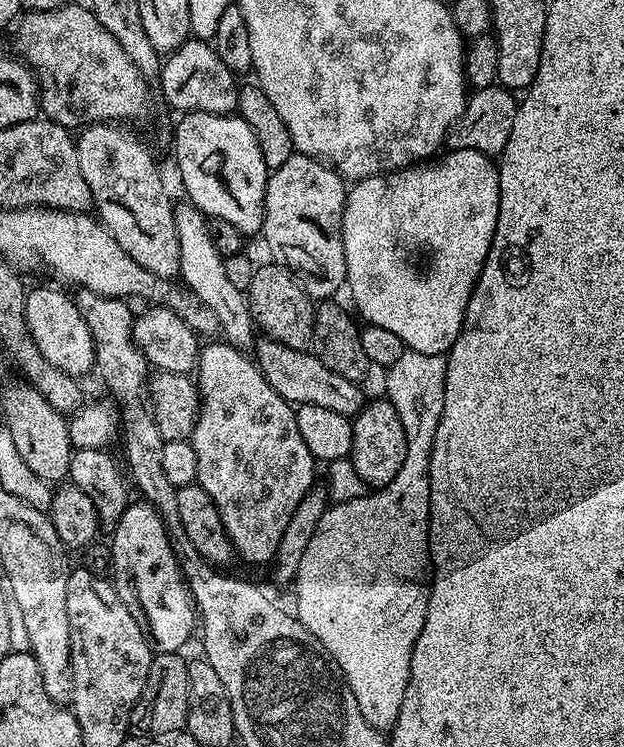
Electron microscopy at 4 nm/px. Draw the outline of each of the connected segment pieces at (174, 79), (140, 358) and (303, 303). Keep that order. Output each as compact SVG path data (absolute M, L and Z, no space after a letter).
M189 38L182 46L178 46L178 50L167 53L158 73L159 80L160 92L176 114L205 112L227 116L236 112L240 93L236 84L237 73L223 65L222 58L218 58L215 48L207 40Z
M79 288L75 291L73 300L86 326L90 329L91 337L94 338L96 372L100 374L103 384L114 396L112 398L116 399L118 405L122 440L124 436L130 474L143 495L141 497L151 504L163 519L173 547L176 540L180 540L176 532L186 532L186 530L183 529L182 520L179 517L176 488L166 478L162 468L162 450L165 440L161 438L161 432L157 428L155 415L146 393L150 365L132 338L135 319L127 301L121 297L98 295L88 288Z
M279 262L264 264L255 269L250 286L246 289L248 305L255 327L269 340L277 340L294 350L311 349L316 309L314 301L304 291L301 281Z

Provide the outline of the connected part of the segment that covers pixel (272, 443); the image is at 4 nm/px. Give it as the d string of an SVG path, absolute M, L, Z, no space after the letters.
M208 342L201 347L200 359L196 362L194 373L194 383L200 389L200 416L196 419L196 425L190 437L194 458L198 462L195 483L200 484L202 490L206 490L206 494L214 502L214 506L218 506L218 514L222 518L222 526L232 543L233 553L239 559L241 556L248 564L266 563L265 565L267 565L276 555L278 542L282 542L282 534L286 534L286 525L290 522L290 518L294 518L294 510L298 510L298 502L302 502L302 498L306 498L308 491L317 483L318 461L310 454L310 450L306 450L306 442L302 442L302 434L298 430L298 422L296 421L296 408L278 395L274 386L270 386L270 382L266 382L266 378L260 373L260 367L257 366L255 359L230 346L227 342L212 343L216 342Z

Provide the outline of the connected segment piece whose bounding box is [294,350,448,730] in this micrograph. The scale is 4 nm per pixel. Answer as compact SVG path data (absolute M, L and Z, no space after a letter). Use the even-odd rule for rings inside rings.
M405 351L398 362L391 364L386 369L388 376L384 380L386 399L398 410L398 418L402 418L402 430L406 430L406 458L402 462L402 470L394 474L394 478L385 488L378 488L369 491L367 494L354 498L352 501L343 501L341 504L333 503L322 514L318 522L318 530L314 530L314 538L310 538L310 546L302 554L302 562L298 566L298 574L294 581L296 588L296 608L294 615L296 619L314 634L314 638L319 640L321 646L332 655L340 671L344 673L344 680L350 686L354 698L358 698L358 710L362 710L362 718L370 722L370 726L381 730L390 730L396 724L398 710L402 706L402 694L408 685L408 675L410 674L410 654L414 654L414 642L418 634L422 634L422 622L428 613L428 589L430 584L430 557L428 554L428 503L430 502L430 454L432 453L432 443L434 434L438 430L438 422L442 418L442 406L444 405L444 391L446 390L446 366L448 365L447 355L438 354L418 354L417 352ZM308 555L320 558L326 564L340 566L340 568L308 568Z

